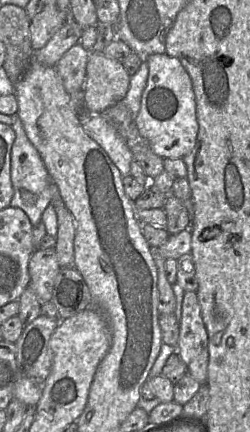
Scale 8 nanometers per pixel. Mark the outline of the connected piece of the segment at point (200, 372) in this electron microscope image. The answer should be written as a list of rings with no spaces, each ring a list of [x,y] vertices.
[[[196,292],[184,293],[180,336],[175,353],[185,363],[188,373],[200,384],[207,385],[209,351],[208,334]]]

